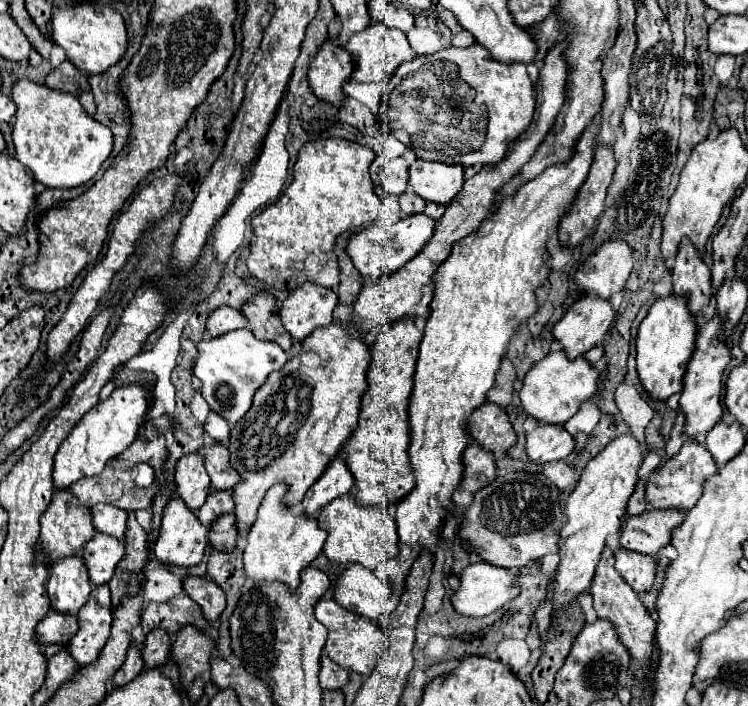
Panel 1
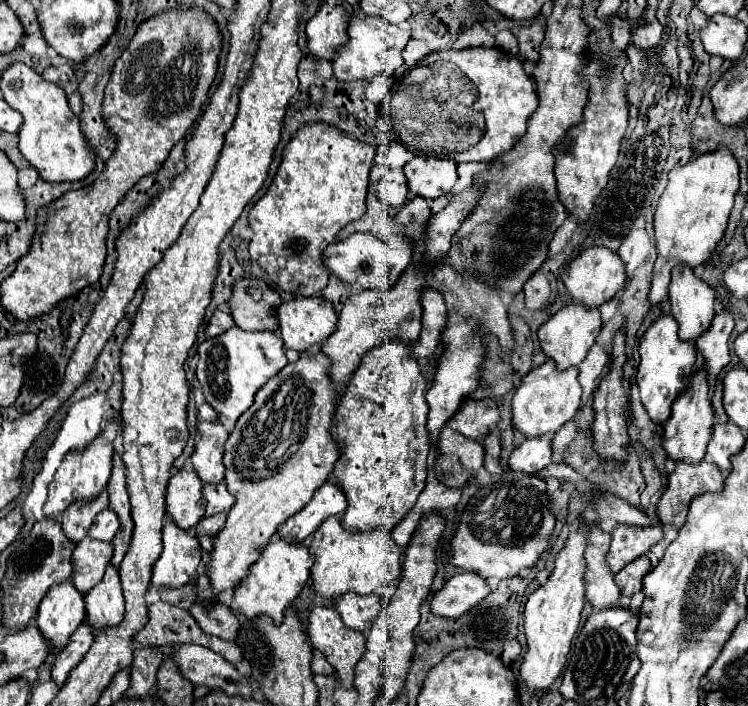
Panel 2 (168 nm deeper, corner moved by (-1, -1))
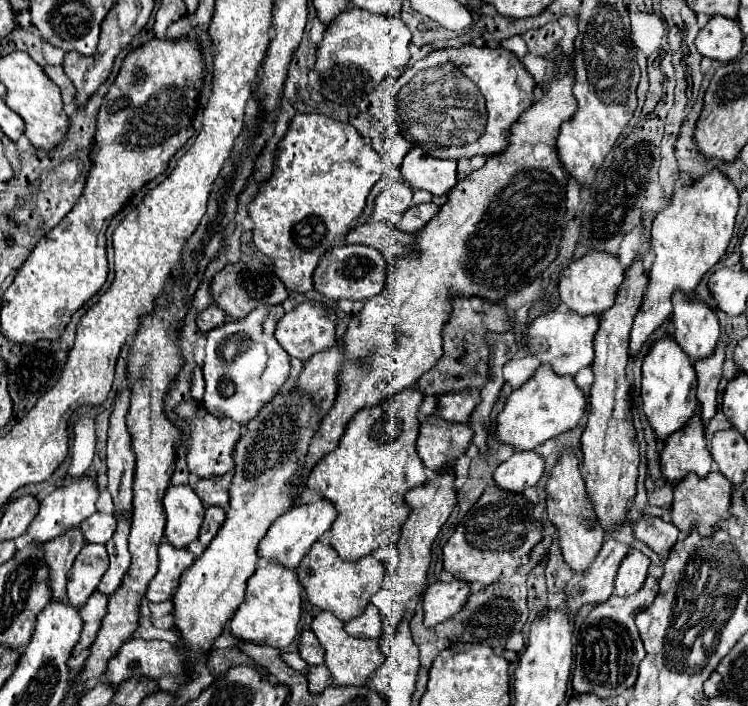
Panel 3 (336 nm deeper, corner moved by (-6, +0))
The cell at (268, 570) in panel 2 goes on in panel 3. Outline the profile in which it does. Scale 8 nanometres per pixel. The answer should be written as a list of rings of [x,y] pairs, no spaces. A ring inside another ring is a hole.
[[[268,560],[248,580],[246,598],[232,616],[230,632],[242,640],[250,640],[256,644],[270,644],[274,648],[286,648],[298,634],[302,592],[304,586],[300,584],[298,574],[294,570],[282,566],[280,562]]]

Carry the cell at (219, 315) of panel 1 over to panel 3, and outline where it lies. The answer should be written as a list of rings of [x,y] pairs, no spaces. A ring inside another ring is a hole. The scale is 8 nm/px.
[[[208,306],[198,318],[196,318],[196,324],[198,324],[198,328],[202,330],[202,332],[210,332],[212,328],[216,328],[216,326],[222,326],[226,322],[226,314],[218,308],[218,306]]]

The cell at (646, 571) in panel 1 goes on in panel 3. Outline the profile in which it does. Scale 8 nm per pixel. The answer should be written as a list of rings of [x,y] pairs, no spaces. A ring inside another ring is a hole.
[[[632,550],[630,556],[626,556],[626,560],[618,568],[614,594],[630,596],[630,594],[638,592],[648,576],[648,566],[650,566],[650,558],[638,550]]]

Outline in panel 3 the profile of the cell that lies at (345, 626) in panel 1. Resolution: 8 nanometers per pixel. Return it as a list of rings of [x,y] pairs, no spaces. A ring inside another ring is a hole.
[[[318,612],[312,620],[312,632],[324,648],[324,660],[328,670],[332,672],[332,686],[362,686],[376,668],[384,662],[384,654],[380,650],[380,642],[372,638],[354,638],[344,630],[344,622],[338,620],[332,612]]]

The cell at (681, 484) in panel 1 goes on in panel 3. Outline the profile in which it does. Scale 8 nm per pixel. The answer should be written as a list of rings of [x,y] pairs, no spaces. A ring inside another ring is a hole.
[[[710,472],[706,478],[700,478],[696,474],[686,474],[676,486],[674,486],[674,502],[670,508],[670,516],[672,516],[672,524],[688,534],[694,526],[698,526],[698,530],[704,536],[712,534],[714,524],[718,524],[720,520],[724,520],[726,516],[730,516],[730,494],[732,494],[732,482],[722,476],[720,472]]]

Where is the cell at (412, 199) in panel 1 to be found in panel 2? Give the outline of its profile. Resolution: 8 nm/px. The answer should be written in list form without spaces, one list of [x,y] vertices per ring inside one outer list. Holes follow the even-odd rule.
[[[413,197],[409,199],[403,209],[395,215],[395,221],[403,227],[409,227],[409,225],[427,225],[427,221],[431,219],[431,207],[427,203],[427,199],[423,197]]]

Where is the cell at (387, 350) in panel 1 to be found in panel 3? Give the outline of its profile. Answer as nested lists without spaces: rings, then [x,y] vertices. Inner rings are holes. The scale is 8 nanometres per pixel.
[[[408,388],[408,390],[400,390],[388,400],[382,400],[376,408],[368,406],[358,410],[346,424],[346,430],[338,446],[312,468],[306,480],[306,486],[310,490],[318,490],[320,496],[328,498],[338,510],[338,516],[330,530],[332,532],[330,544],[344,560],[358,560],[362,556],[368,556],[380,544],[388,542],[390,538],[398,538],[402,524],[408,520],[410,514],[410,506],[406,504],[406,492],[422,486],[428,480],[426,468],[416,452],[416,440],[420,430],[418,410],[422,406],[422,400],[424,396],[418,390]]]

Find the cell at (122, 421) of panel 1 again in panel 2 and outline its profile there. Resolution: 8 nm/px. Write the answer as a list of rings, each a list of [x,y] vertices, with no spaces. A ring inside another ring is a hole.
[[[113,419],[107,423],[105,431],[89,445],[83,453],[67,453],[63,457],[61,467],[57,469],[51,485],[49,485],[49,499],[43,507],[45,517],[49,519],[59,519],[61,513],[73,503],[73,501],[95,501],[99,493],[103,493],[109,475],[111,475],[111,465],[113,465],[113,441],[117,433],[121,431],[121,419]]]

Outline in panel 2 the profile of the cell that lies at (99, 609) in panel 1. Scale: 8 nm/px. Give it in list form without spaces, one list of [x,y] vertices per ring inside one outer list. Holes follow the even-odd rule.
[[[109,563],[109,569],[105,569],[105,577],[101,583],[97,583],[87,595],[85,595],[85,607],[87,607],[87,621],[95,629],[113,627],[123,621],[123,593],[121,593],[121,581],[119,571],[115,565]]]

